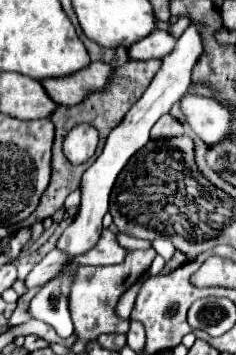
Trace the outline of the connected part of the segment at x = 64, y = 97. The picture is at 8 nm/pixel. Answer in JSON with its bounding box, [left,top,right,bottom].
[42,63,112,105]

